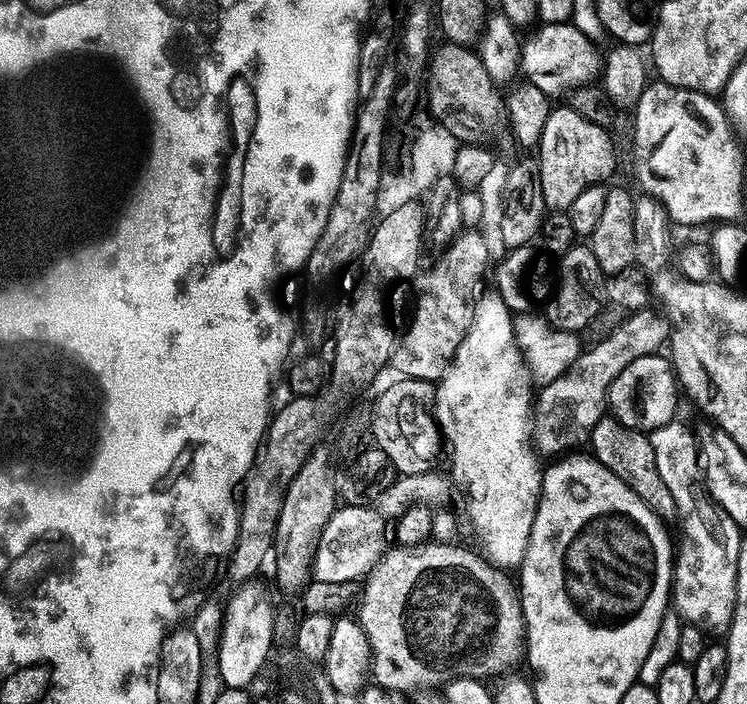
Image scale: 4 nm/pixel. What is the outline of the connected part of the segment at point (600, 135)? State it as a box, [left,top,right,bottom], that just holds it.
[538,106,616,212]

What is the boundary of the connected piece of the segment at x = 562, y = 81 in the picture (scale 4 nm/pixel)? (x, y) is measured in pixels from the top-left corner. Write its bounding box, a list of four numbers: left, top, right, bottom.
[519,22,602,98]

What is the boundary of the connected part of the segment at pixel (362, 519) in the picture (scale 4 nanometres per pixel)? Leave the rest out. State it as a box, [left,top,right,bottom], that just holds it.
[312,507,386,584]

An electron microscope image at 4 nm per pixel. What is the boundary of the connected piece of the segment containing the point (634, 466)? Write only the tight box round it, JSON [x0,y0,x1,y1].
[590,414,676,518]

